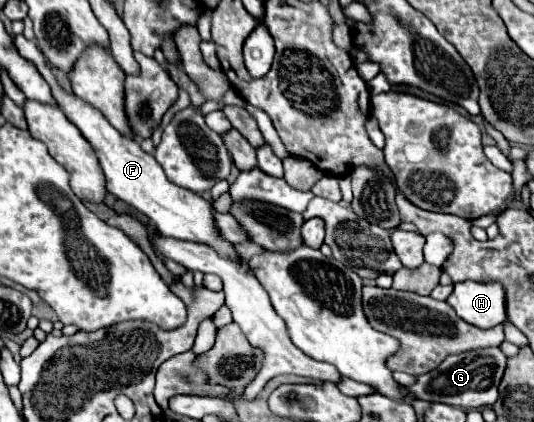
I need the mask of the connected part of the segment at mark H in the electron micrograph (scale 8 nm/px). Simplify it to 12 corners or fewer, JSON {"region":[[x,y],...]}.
{"region":[[455,283],[447,303],[491,329],[507,319],[499,283]]}

